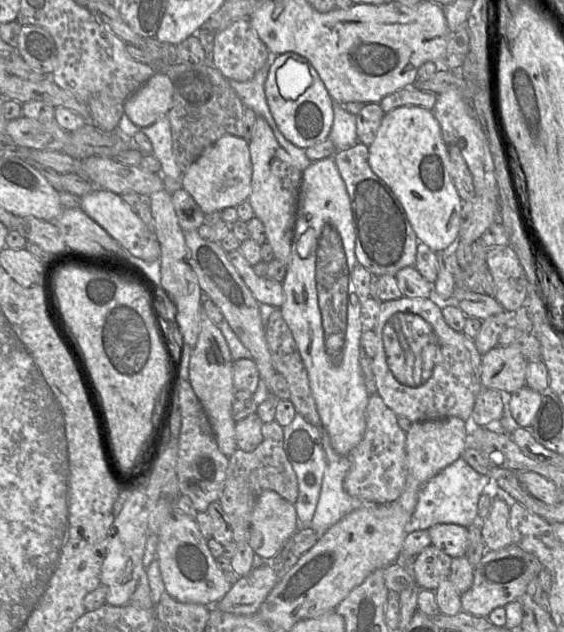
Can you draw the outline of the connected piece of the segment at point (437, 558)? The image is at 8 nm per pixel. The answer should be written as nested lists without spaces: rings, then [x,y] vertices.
[[[433,545],[424,548],[416,555],[413,572],[417,585],[421,589],[435,591],[439,583],[449,577],[452,557]]]

